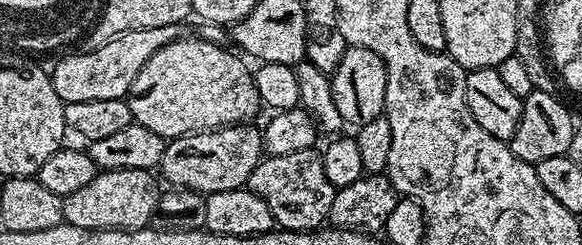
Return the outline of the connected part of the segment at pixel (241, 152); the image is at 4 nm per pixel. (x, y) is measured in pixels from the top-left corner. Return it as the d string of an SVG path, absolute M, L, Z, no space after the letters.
M233 122L230 127L215 127L212 131L198 129L189 135L167 140L158 168L159 174L164 174L172 182L169 184L173 188L185 187L187 191L198 191L205 197L245 186L250 173L254 173L264 155L261 128L248 126L252 125Z

